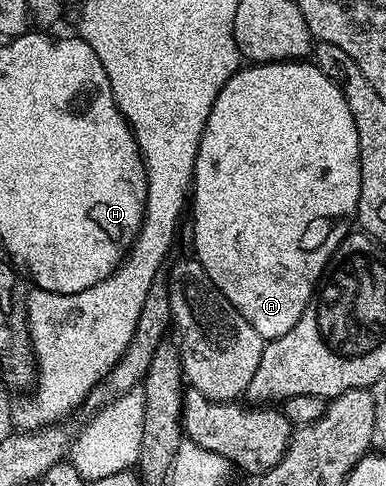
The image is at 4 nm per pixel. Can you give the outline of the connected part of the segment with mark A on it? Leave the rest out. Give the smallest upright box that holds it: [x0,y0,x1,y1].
[192,60,360,340]

